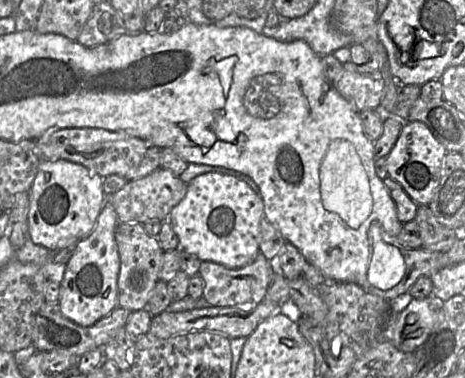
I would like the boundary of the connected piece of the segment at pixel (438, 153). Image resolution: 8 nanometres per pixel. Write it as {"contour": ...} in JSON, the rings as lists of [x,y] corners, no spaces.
{"contour":[[[405,121],[400,135],[386,156],[389,178],[397,181],[418,205],[428,205],[443,175],[447,150],[420,121]]]}

